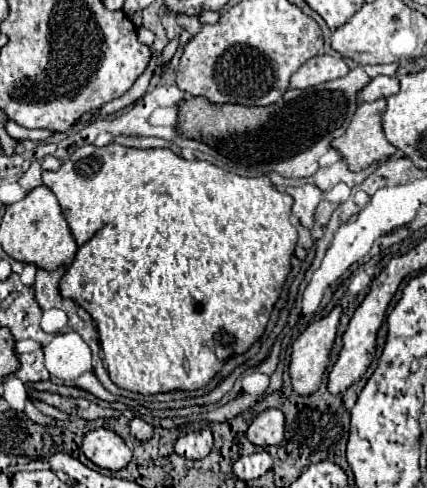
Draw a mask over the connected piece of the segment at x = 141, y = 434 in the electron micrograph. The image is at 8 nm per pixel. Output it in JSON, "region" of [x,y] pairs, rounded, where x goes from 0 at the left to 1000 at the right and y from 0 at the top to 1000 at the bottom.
{"region":[[[307,857],[302,877],[307,877],[307,889],[321,902],[354,902],[354,893],[358,893],[358,873],[349,873],[344,865],[335,865],[330,857]]]}

